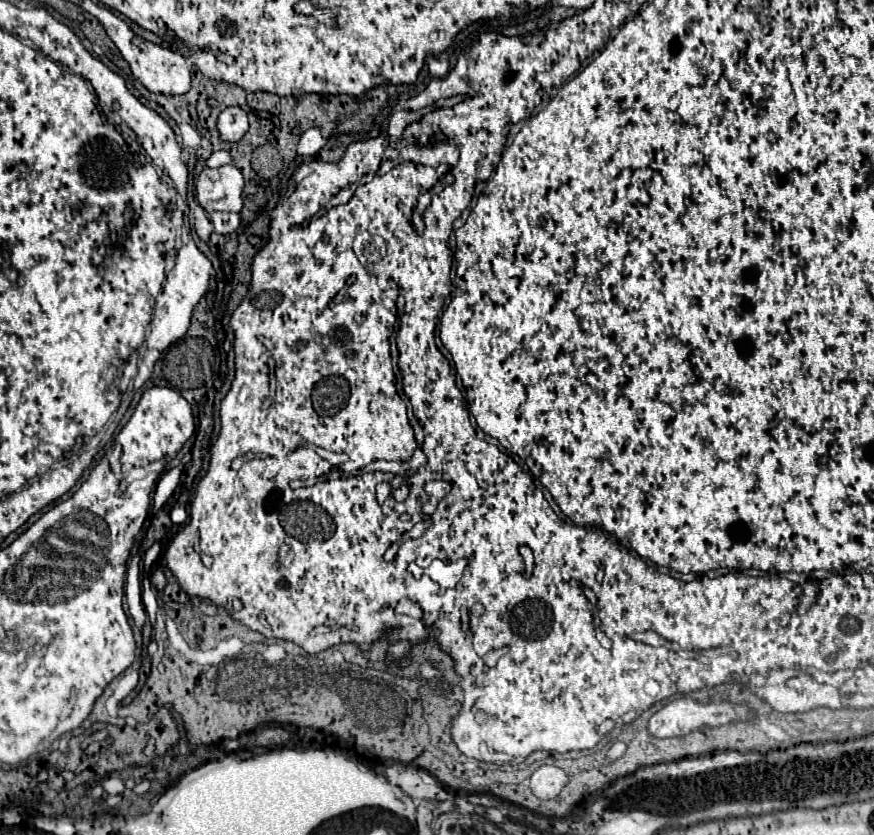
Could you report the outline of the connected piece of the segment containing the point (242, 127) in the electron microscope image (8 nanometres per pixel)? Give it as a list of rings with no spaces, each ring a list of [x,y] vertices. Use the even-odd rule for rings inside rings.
[[[233,106],[233,108],[221,110],[219,120],[217,120],[217,130],[219,130],[221,140],[225,140],[225,142],[239,142],[247,128],[249,128],[247,114],[241,108]]]

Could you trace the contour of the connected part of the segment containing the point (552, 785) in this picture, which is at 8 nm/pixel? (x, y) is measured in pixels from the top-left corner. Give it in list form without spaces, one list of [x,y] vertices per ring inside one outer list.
[[[547,764],[547,766],[541,766],[541,768],[537,768],[533,772],[533,776],[531,776],[531,790],[533,790],[533,794],[537,798],[551,800],[563,790],[563,786],[567,782],[569,782],[567,774],[561,768]]]

